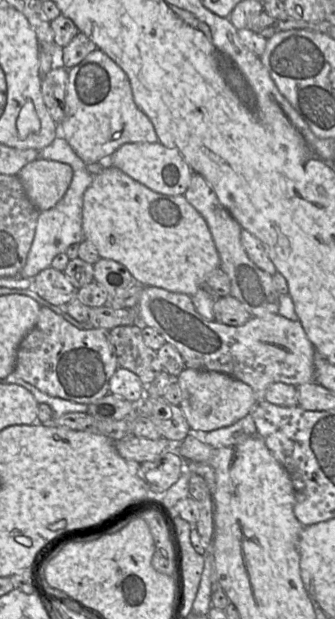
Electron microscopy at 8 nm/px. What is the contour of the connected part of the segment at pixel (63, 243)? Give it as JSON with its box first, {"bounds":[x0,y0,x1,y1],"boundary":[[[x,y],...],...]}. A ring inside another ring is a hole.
{"bounds":[19,134,94,278],"boundary":[[[60,134],[48,146],[38,151],[38,158],[68,164],[73,170],[73,176],[62,199],[53,208],[39,213],[34,239],[25,266],[19,275],[24,278],[33,278],[40,271],[50,267],[53,258],[57,254],[65,253],[70,244],[80,243],[84,239],[82,227],[83,196],[94,177],[87,171],[83,160]]]}

